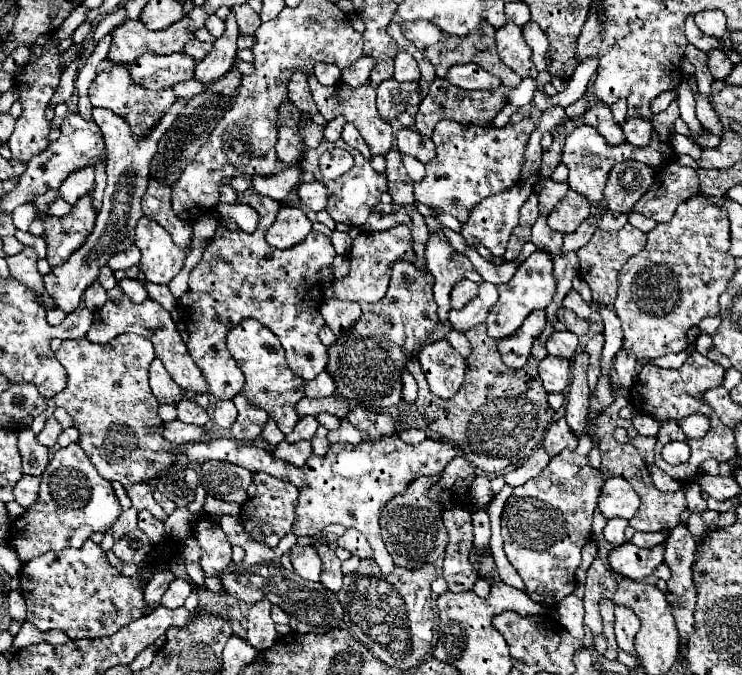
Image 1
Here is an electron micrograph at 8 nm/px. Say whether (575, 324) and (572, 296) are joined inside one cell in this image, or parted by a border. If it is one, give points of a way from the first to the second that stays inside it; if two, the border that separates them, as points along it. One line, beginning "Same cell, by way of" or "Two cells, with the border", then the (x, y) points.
Two cells, with the border (562, 308), (572, 311), (575, 315), (578, 315), (579, 317), (582, 317), (583, 319), (587, 320)

